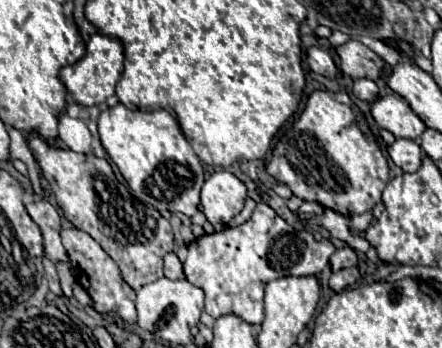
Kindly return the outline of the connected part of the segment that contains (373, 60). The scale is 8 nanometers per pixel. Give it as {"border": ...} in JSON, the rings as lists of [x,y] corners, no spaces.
{"border":[[[348,41],[340,47],[336,47],[336,55],[340,57],[340,69],[342,73],[350,75],[352,79],[358,77],[368,77],[368,79],[378,79],[386,63],[382,57],[378,57],[372,49],[362,45],[360,41]]]}

